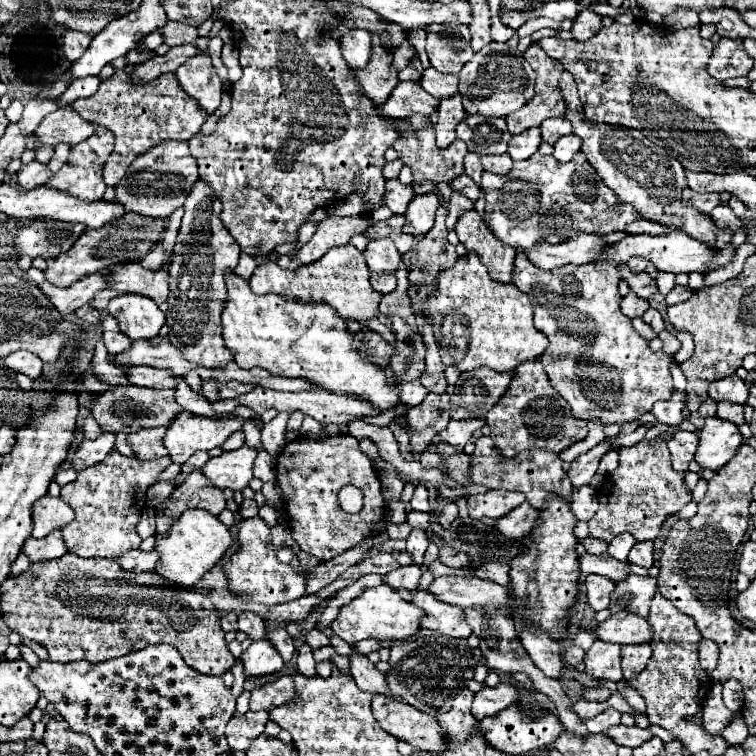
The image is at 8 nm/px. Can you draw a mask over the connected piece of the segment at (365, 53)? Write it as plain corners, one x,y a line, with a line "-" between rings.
350,30
342,36
342,54
352,70
368,66
372,58
372,36
366,30

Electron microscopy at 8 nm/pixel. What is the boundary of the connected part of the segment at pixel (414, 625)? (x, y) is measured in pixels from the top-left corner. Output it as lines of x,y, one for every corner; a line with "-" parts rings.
376,586
366,590
362,596
354,598
350,604
342,606
330,628
348,644
356,644
358,640
364,640
364,638
406,640
418,632
420,618
422,618
422,610
412,606
412,602
406,602
404,598
400,598
400,594
394,588

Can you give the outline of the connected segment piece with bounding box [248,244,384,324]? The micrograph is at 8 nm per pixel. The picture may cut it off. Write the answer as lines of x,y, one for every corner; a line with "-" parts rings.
352,244
332,248
320,260
312,264
302,264
296,270
284,270
276,262
264,262
254,270
248,282
254,294
274,292
274,294
282,294
284,298
298,298
304,302
324,300
326,304
336,308
342,320
356,320
360,324
378,316
378,306
384,298
380,292
372,288
370,268
366,266
362,252
356,250

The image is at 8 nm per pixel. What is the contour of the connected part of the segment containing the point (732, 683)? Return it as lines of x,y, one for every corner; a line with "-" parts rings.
734,678
726,680
724,682
724,704
726,704
726,708
740,710
742,702
744,702
744,698
742,698
742,686
740,686
740,682
734,680

